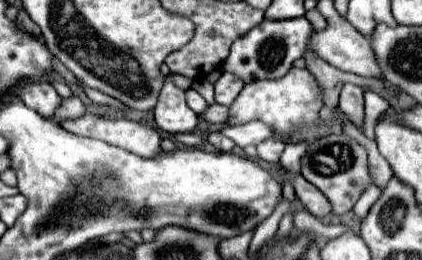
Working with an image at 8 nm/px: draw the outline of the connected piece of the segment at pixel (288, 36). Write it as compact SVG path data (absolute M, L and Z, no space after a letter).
M305 16L291 20L265 18L261 24L257 24L255 28L251 28L233 42L231 54L223 64L223 72L233 72L239 78L243 78L243 82L259 80L259 78L281 78L287 74L293 60L303 56L311 34L313 34L313 26Z

